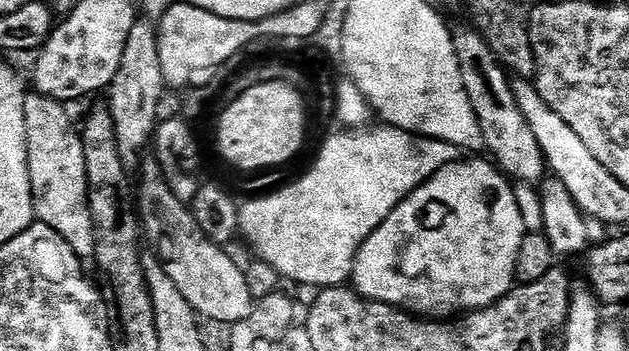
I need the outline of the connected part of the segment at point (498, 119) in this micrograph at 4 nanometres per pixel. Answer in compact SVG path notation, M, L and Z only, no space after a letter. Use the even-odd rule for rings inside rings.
M467 26L453 33L456 58L460 62L460 74L464 78L464 90L468 90L468 102L472 102L472 110L476 110L476 122L480 126L480 134L486 143L485 151L492 157L493 163L511 181L523 180L526 184L537 185L547 175L546 155L540 150L540 142L532 135L532 126L524 122L524 114L520 114L520 106L516 106L516 98L510 89L511 77L499 64L496 54L488 46L488 42L473 27Z

